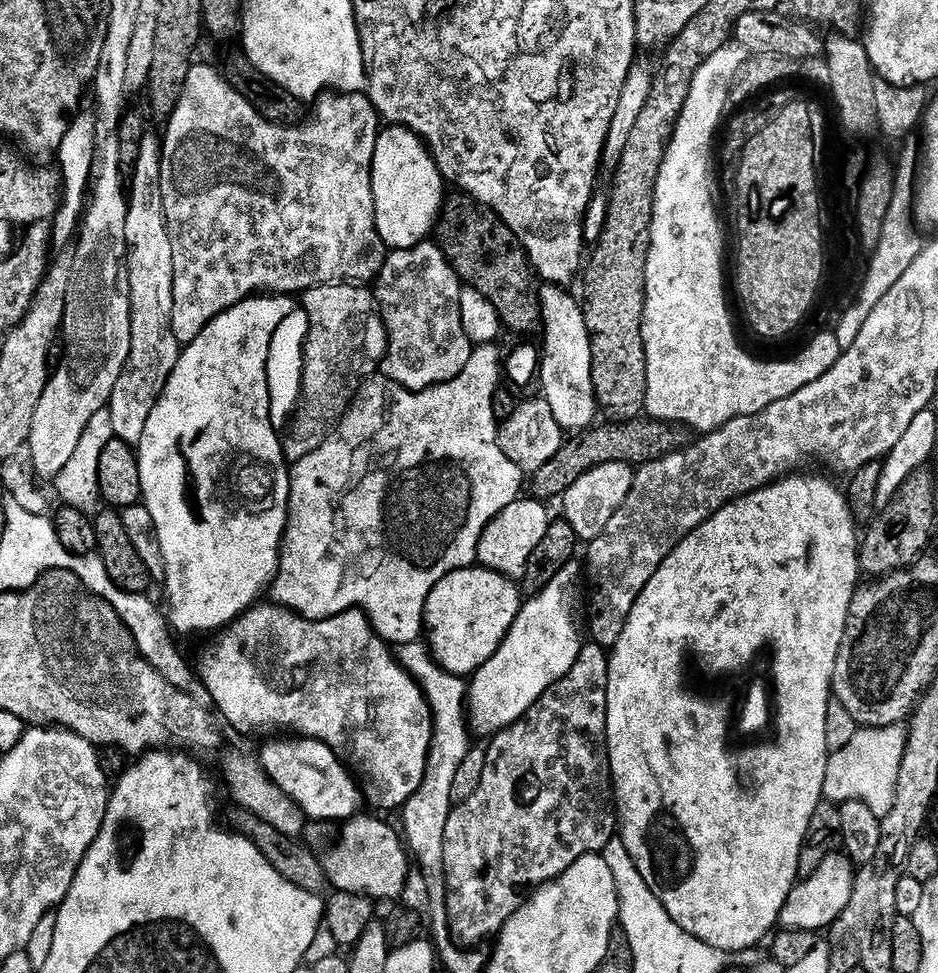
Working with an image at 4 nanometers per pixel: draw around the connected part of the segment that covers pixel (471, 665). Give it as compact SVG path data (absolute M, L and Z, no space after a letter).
M459 568L430 590L424 607L424 632L432 656L450 674L471 677L502 646L520 612L522 592L517 581L489 568Z

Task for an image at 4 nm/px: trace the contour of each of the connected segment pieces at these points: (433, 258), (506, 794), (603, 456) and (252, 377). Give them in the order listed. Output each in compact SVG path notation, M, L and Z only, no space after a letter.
M435 242L387 253L382 270L374 281L374 295L380 318L388 331L388 350L384 354L382 372L389 380L412 392L424 392L436 384L450 382L464 372L472 357L474 345L462 326L461 287L456 271L444 257L440 245Z
M591 642L585 643L574 666L570 666L565 676L557 684L550 686L550 690L546 690L546 694L542 694L542 698L538 698L538 702L530 706L530 710L521 720L516 720L509 728L504 728L491 737L487 745L486 770L482 773L482 782L478 782L478 790L474 790L470 798L459 801L453 807L450 822L446 822L444 877L448 883L449 926L457 941L476 946L479 945L476 944L479 940L484 940L487 936L495 937L504 924L510 922L510 918L518 914L518 910L522 910L524 901L532 897L535 889L543 888L551 880L558 879L563 872L570 870L570 866L574 866L578 858L603 853L607 844L617 835L618 809L614 803L612 771L608 757L608 657L609 653L605 649Z
M637 418L619 422L604 422L601 428L600 426L601 424L589 428L579 439L569 439L558 450L558 454L554 454L554 458L550 458L550 462L546 462L546 466L531 473L531 499L541 502L559 501L566 494L566 490L570 490L570 486L574 486L574 482L578 482L578 478L582 478L582 474L586 474L606 462L622 462L633 466L649 464L658 458L669 456L671 452L685 447L686 444L683 436L685 433L679 427L665 424L662 420Z
M253 294L248 299L230 306L214 322L194 338L194 342L183 345L178 362L162 390L159 402L150 410L150 418L146 418L146 430L142 433L138 445L140 457L140 473L142 474L142 503L150 510L150 518L154 522L156 541L162 550L164 578L162 587L168 599L166 619L173 629L180 632L212 632L219 633L232 621L243 616L249 608L261 599L260 591L267 589L280 570L280 545L284 542L284 531L288 525L288 503L290 502L289 461L284 458L282 436L271 425L270 390L267 388L267 358L270 355L270 342L274 332L282 323L286 313L297 306L297 301L288 294Z

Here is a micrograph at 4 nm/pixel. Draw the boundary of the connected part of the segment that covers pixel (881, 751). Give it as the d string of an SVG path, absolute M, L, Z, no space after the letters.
M904 724L857 730L849 744L829 755L826 762L824 800L837 806L857 800L870 806L870 810L874 810L878 817L888 814L890 806L894 804L905 739Z

